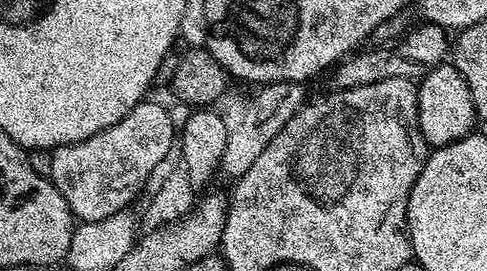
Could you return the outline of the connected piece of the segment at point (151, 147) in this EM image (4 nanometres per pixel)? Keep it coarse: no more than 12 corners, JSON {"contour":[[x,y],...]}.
{"contour":[[138,102],[54,147],[48,177],[75,219],[143,193],[176,145],[169,109]]}

